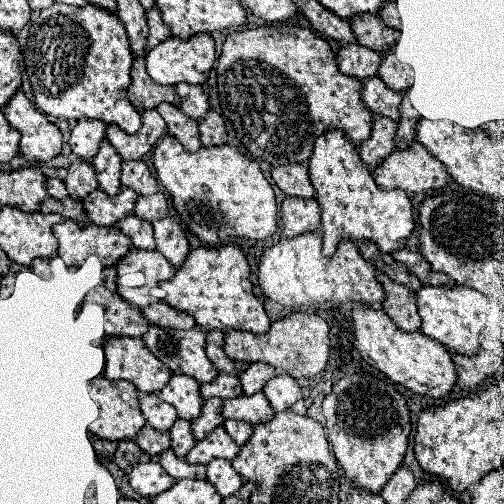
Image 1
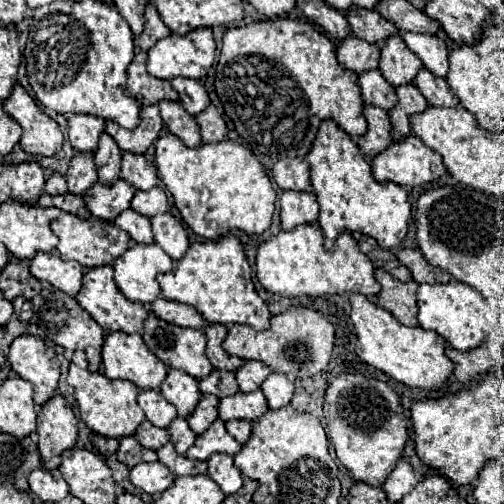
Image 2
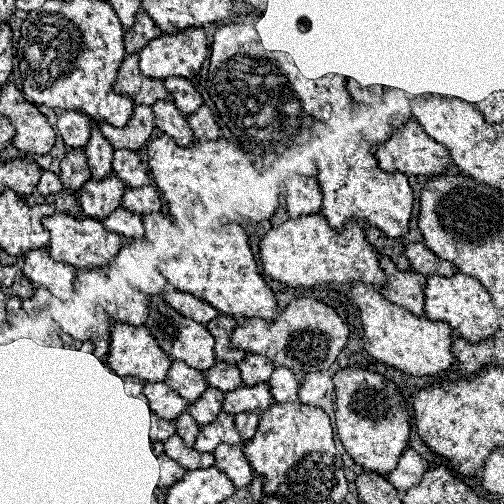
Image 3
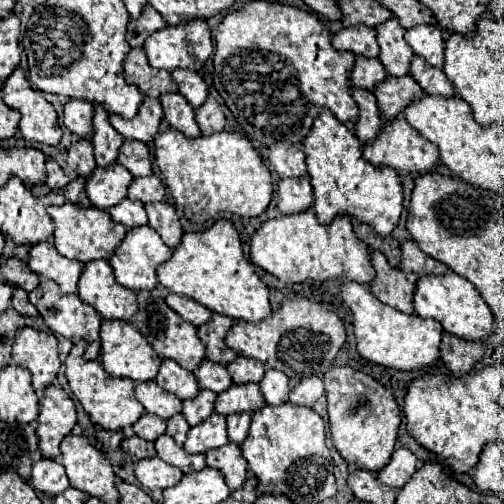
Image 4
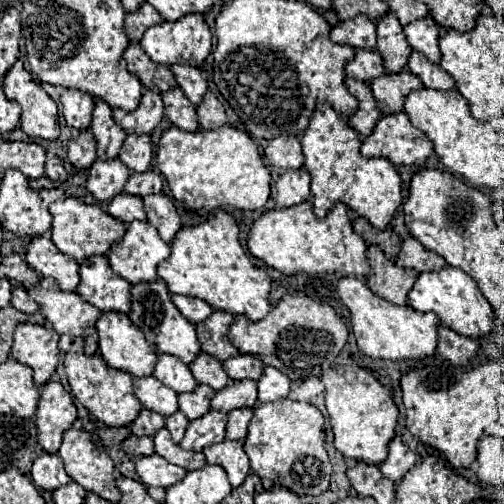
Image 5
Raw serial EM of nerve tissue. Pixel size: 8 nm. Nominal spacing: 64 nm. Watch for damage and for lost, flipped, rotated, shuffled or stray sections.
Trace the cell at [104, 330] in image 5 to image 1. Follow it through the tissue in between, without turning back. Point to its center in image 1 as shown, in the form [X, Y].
[125, 359]

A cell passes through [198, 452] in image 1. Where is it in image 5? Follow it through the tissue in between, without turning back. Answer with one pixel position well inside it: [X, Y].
[202, 433]

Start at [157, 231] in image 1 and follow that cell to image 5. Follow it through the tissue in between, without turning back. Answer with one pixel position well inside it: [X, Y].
[161, 211]

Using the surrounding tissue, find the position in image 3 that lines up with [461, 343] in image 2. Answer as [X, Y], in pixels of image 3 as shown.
[468, 339]

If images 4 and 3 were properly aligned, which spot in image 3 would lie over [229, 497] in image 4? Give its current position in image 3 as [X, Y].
[236, 493]

